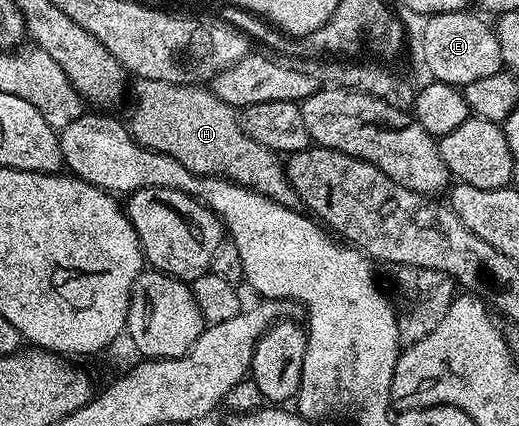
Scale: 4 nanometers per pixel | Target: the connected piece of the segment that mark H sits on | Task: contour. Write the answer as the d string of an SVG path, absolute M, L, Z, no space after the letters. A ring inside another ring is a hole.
M138 79L135 86L135 111L129 129L142 146L173 156L195 174L228 178L250 190L261 192L277 204L300 209L297 192L289 184L280 155L274 150L249 140L239 123L239 114L202 85L178 86L161 80Z

